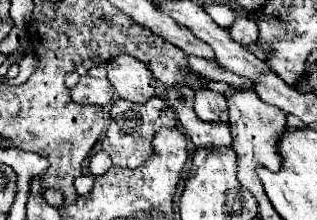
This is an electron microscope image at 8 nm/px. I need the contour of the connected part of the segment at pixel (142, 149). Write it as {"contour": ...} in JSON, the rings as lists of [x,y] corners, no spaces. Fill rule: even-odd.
{"contour":[[[159,101],[159,113],[151,113],[151,115],[139,115],[137,117],[131,113],[121,113],[117,115],[117,119],[113,119],[109,123],[109,129],[103,137],[103,151],[109,153],[113,165],[117,167],[129,167],[129,169],[135,169],[139,165],[143,165],[143,161],[151,155],[151,141],[155,137],[155,131],[161,129],[161,127],[175,127],[177,125],[177,119],[175,119],[175,113],[171,111],[169,105],[165,105],[165,101]]]}

